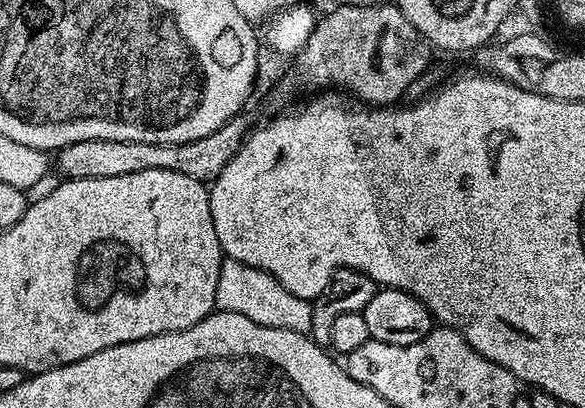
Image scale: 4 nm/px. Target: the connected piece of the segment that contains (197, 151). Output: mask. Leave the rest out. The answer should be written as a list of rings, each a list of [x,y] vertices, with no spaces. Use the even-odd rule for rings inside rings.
[[[244,113],[237,114],[223,128],[211,132],[211,136],[202,136],[200,140],[191,140],[187,144],[143,144],[139,140],[87,140],[64,146],[56,151],[55,166],[62,170],[66,179],[106,178],[107,176],[131,176],[131,172],[147,172],[151,168],[163,168],[167,172],[183,172],[191,180],[206,184],[227,168],[229,161],[239,152],[239,148],[251,133],[251,125]]]

